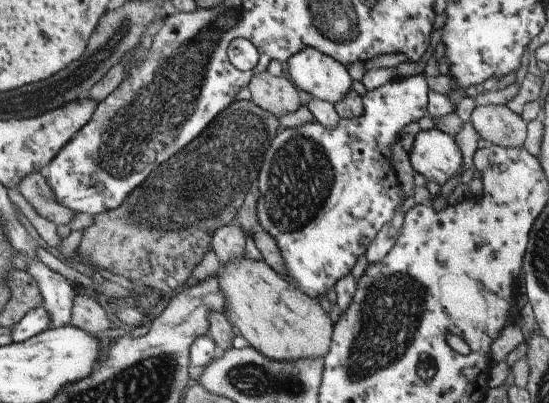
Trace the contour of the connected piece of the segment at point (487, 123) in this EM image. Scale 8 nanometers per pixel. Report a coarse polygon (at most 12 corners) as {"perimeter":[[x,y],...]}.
{"perimeter":[[506,105],[477,106],[470,122],[494,145],[524,147],[526,123]]}

